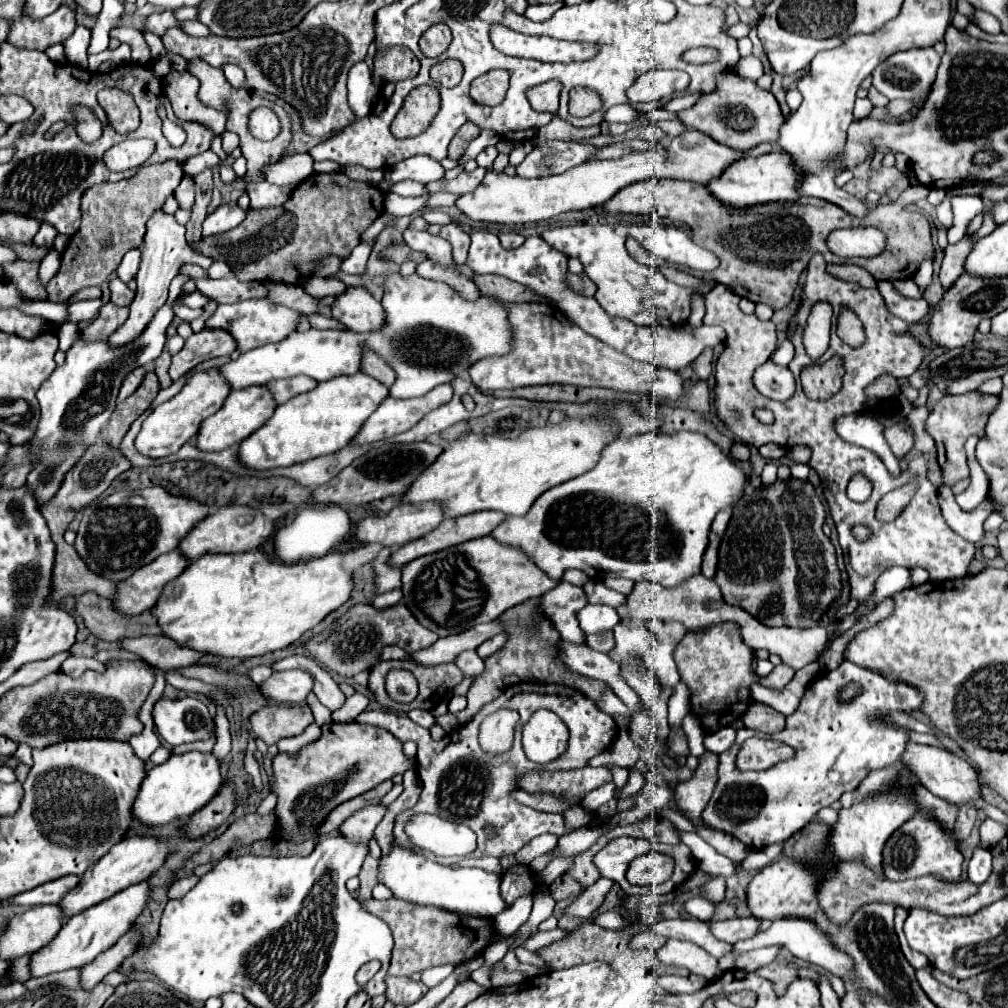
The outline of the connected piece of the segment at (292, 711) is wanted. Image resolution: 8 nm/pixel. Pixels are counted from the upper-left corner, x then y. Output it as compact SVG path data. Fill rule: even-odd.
M266 706L260 708L256 714L252 714L250 722L256 738L264 740L270 746L282 738L302 734L314 722L314 716L308 706L306 708Z

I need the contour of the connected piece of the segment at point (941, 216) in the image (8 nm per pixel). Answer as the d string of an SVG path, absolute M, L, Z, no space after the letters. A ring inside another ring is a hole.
M946 198L938 208L938 222L944 226L944 228L950 228L952 226L952 206L950 206L950 200Z

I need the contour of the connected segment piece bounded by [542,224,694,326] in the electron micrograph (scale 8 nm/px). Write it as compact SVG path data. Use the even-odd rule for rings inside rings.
M576 224L564 228L552 228L542 238L564 252L566 256L578 256L584 264L584 272L596 282L596 300L610 316L626 318L634 324L662 324L682 326L690 316L690 296L694 290L668 282L656 268L638 264L626 252L626 238L656 236L656 224L646 226L608 226L608 224Z

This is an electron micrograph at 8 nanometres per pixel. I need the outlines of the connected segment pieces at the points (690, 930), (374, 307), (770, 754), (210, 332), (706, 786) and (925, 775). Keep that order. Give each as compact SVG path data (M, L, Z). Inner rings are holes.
M658 920L652 926L652 930L658 936L666 936L666 938L674 936L674 938L696 942L698 946L704 946L716 958L732 952L732 946L716 940L710 932L708 922L702 922L702 920Z
M352 286L340 296L336 296L330 310L332 318L336 318L352 332L380 330L386 318L380 302L374 300L372 294L360 286Z
M750 738L738 752L738 768L740 770L766 770L782 760L788 760L794 750L782 742L774 742L768 738Z
M204 328L186 338L184 348L172 356L168 374L172 380L178 380L200 362L216 356L230 356L234 350L236 340L232 340L230 332L224 332L222 328Z
M704 752L692 780L680 782L676 786L674 792L676 804L690 816L700 816L702 810L706 808L716 786L716 770L718 770L718 754Z
M910 742L902 754L904 764L914 772L914 776L938 798L946 800L948 804L956 804L956 806L964 806L970 802L976 802L982 798L980 792L980 782L978 782L978 774L974 772L974 768L960 756L950 754L946 750L940 748L932 748L932 746L920 746Z

